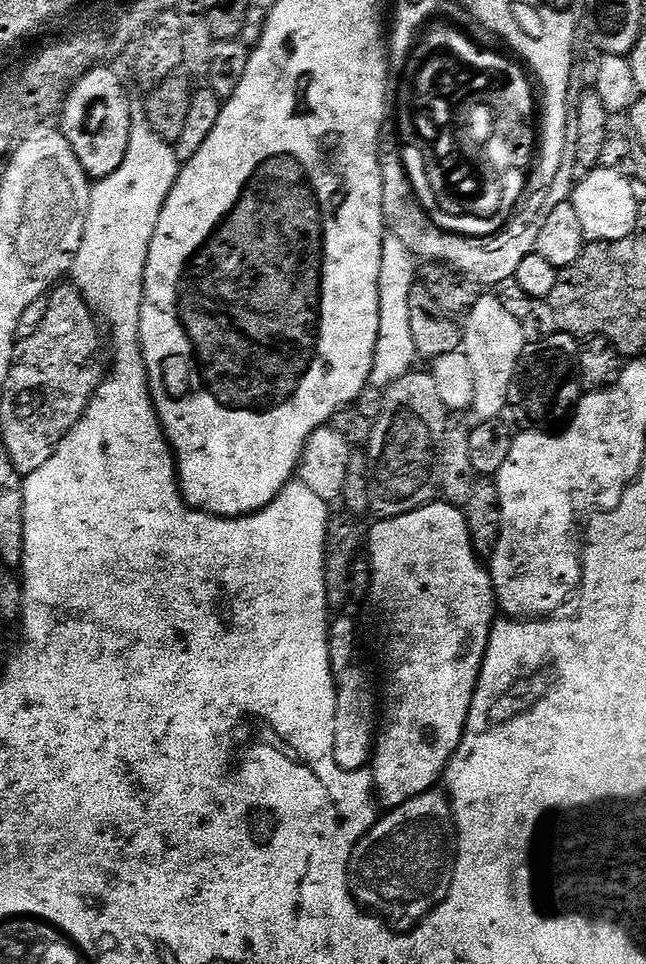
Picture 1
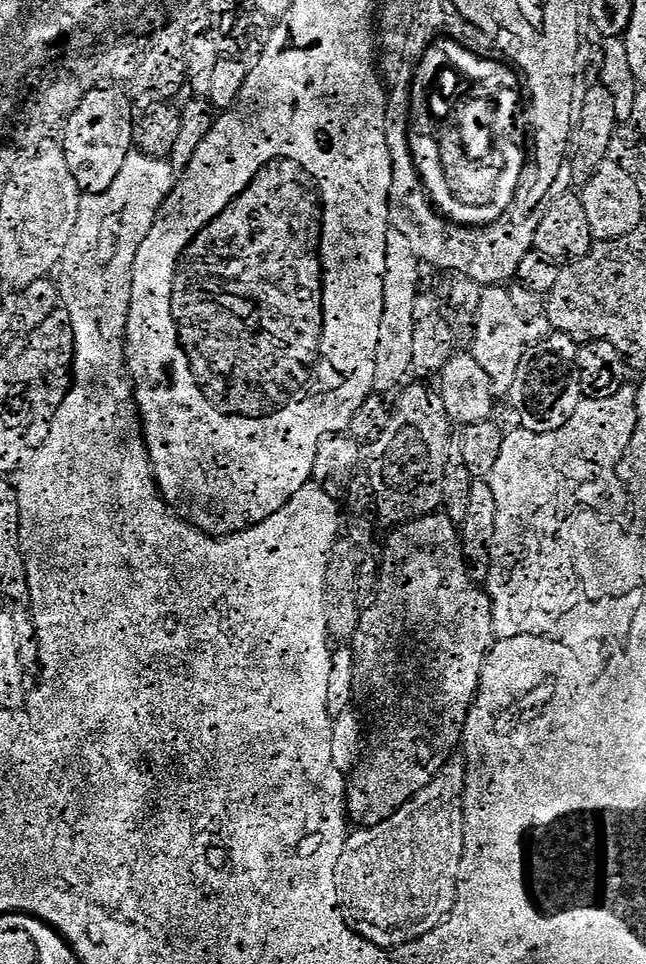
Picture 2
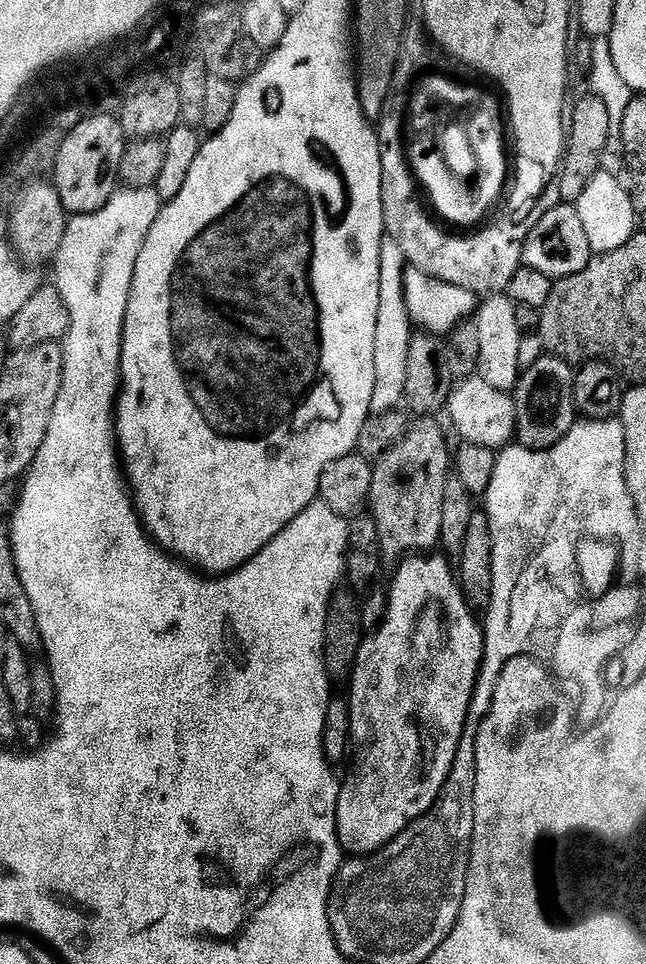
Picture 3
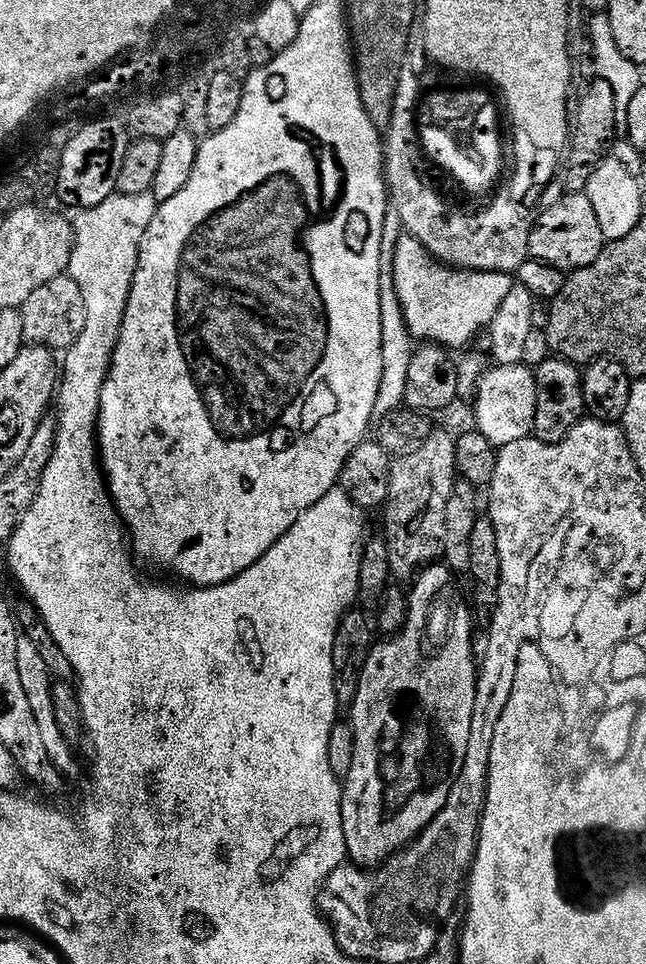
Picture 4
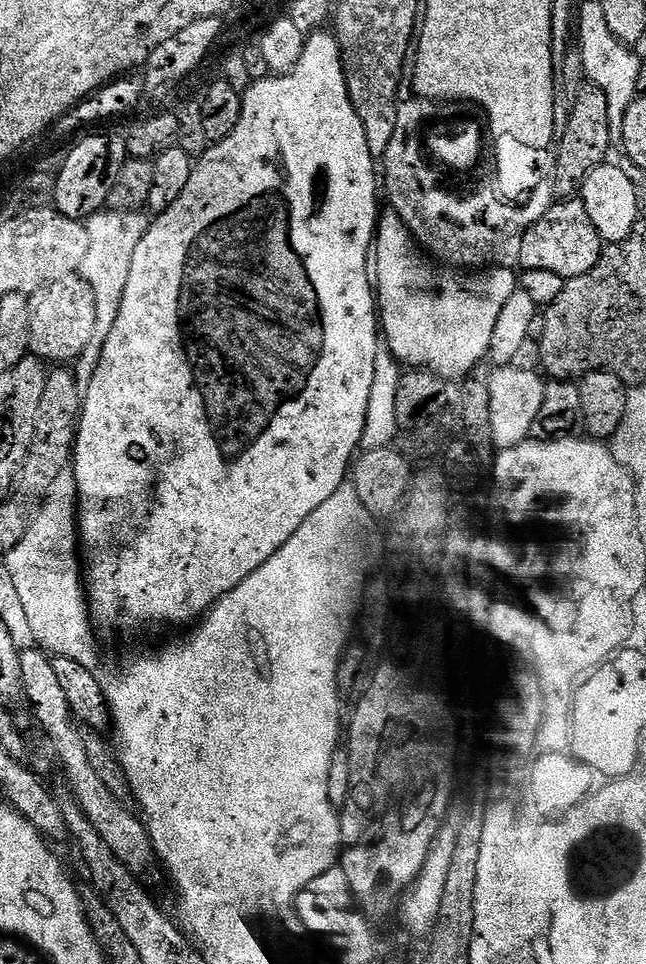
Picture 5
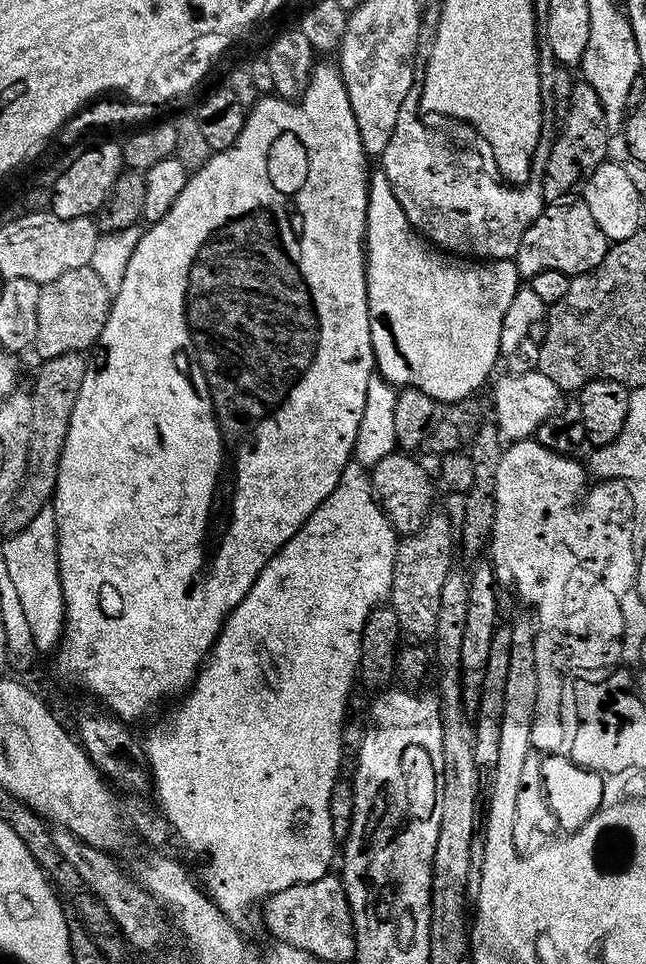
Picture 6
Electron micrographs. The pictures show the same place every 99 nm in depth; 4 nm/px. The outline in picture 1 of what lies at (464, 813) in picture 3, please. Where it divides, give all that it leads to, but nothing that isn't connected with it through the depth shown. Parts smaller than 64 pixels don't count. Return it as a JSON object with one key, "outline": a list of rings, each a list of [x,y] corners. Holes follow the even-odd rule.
{"outline":[[[429,790],[384,815],[377,819],[376,825],[362,837],[352,852],[350,887],[356,903],[379,916],[389,928],[397,932],[410,932],[450,894],[454,871],[454,848],[450,843],[454,809],[443,791]]]}

